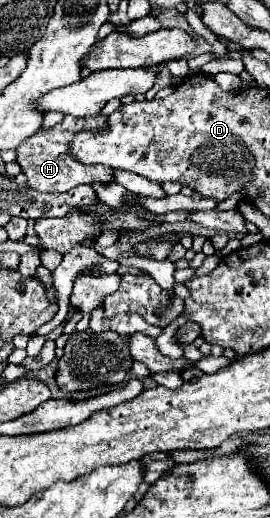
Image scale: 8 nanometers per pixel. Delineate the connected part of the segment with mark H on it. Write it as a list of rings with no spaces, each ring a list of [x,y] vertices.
[[[64,116],[62,122],[58,122],[54,128],[46,128],[36,132],[32,138],[20,144],[16,148],[18,158],[16,162],[22,166],[22,172],[28,178],[28,186],[38,190],[38,192],[66,192],[78,184],[90,184],[90,182],[112,182],[112,168],[104,166],[86,166],[82,162],[76,162],[70,156],[68,144],[72,136],[78,130],[94,130],[94,128],[104,128],[106,118],[104,116],[92,116],[92,118],[72,118]]]

